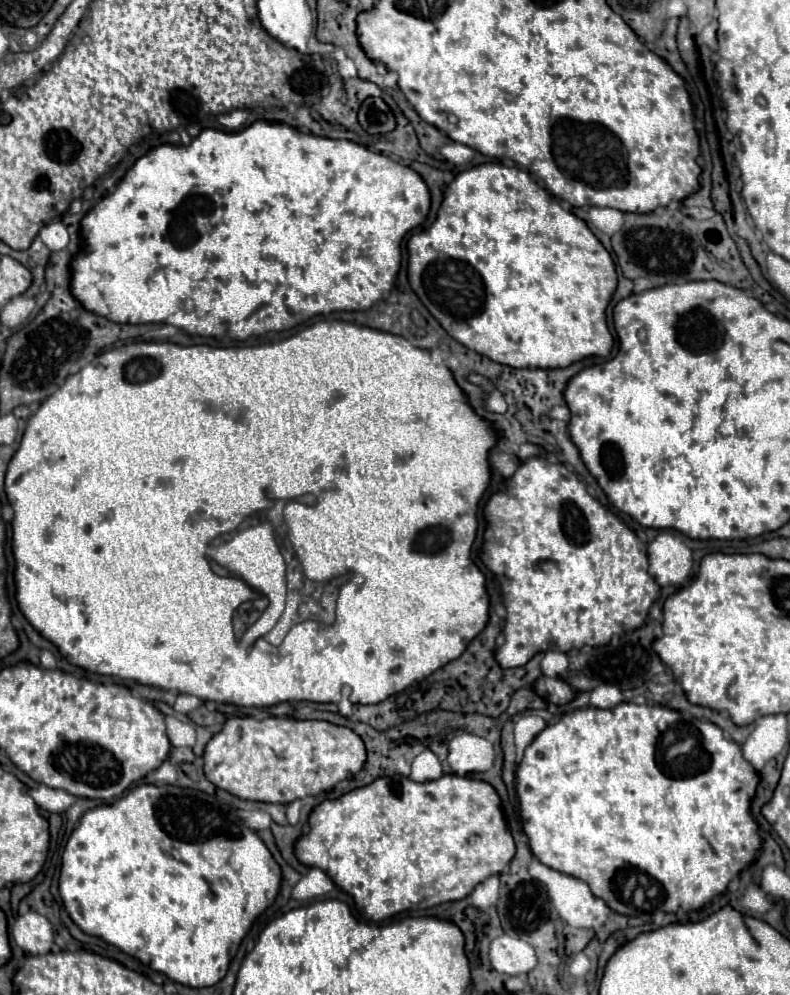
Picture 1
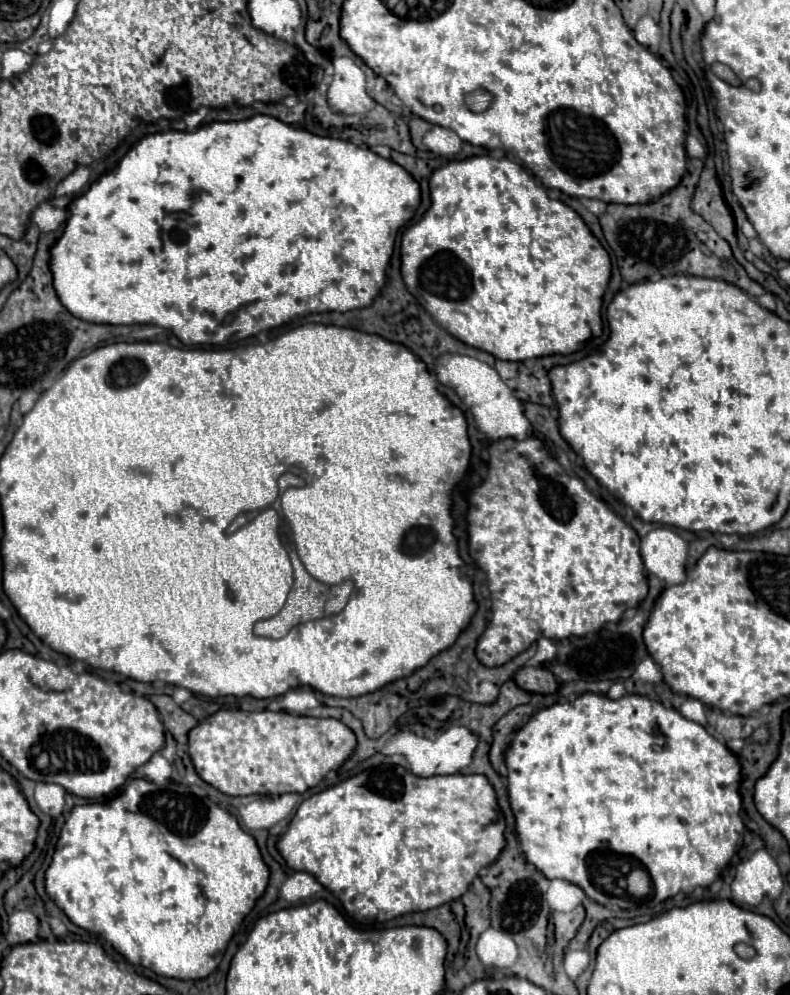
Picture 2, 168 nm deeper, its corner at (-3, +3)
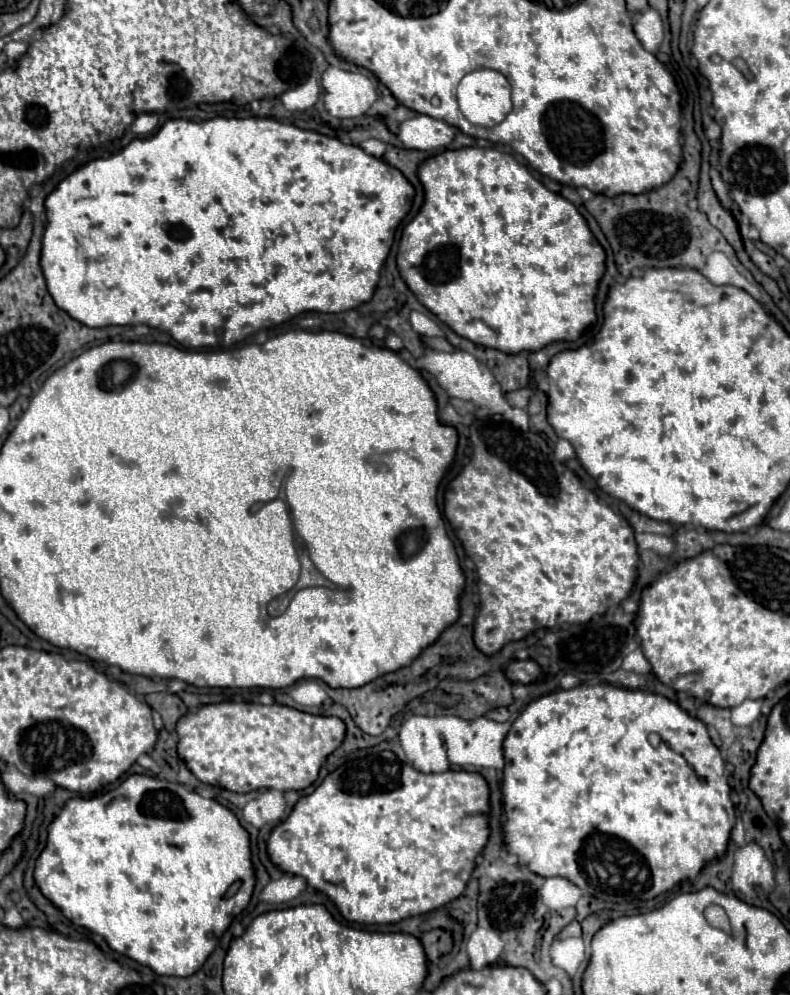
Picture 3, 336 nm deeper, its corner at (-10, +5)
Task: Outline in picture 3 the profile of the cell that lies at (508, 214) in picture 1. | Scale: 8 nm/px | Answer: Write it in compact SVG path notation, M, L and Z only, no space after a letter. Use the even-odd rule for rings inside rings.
M465 147L457 151L445 151L441 155L435 155L421 163L419 167L419 179L425 187L425 203L419 211L419 215L405 225L399 241L399 253L397 253L397 267L409 289L417 295L417 299L435 313L447 327L451 327L457 335L485 347L499 349L503 353L533 353L543 349L549 343L555 341L577 341L589 327L597 323L595 313L595 295L599 289L599 281L605 275L605 249L599 245L599 241L593 237L591 229L587 227L587 221L583 215L575 209L573 203L569 203L559 193L551 193L541 181L537 181L529 167L519 161L517 157L509 153L501 153L497 149L481 149L481 147Z

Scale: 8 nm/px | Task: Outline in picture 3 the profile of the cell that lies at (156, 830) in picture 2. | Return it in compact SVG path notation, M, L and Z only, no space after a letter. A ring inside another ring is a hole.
M131 775L119 787L115 787L103 795L95 795L89 799L73 797L65 803L61 813L49 825L49 839L47 839L45 851L37 859L35 881L41 889L41 893L55 907L59 907L69 921L105 937L105 941L109 943L109 947L113 951L123 953L129 959L151 967L157 975L189 977L195 971L199 971L203 967L203 963L207 961L207 957L215 951L221 935L229 929L233 917L239 915L249 905L253 889L255 889L255 867L251 861L249 833L241 827L241 823L233 815L233 811L229 811L227 807L223 807L221 803L217 803L213 799L203 799L199 793L187 789L185 785L181 785L177 781L165 781L165 779L157 779L157 777L149 777L149 775ZM235 883L237 883L237 891L229 893L231 885L235 885Z

